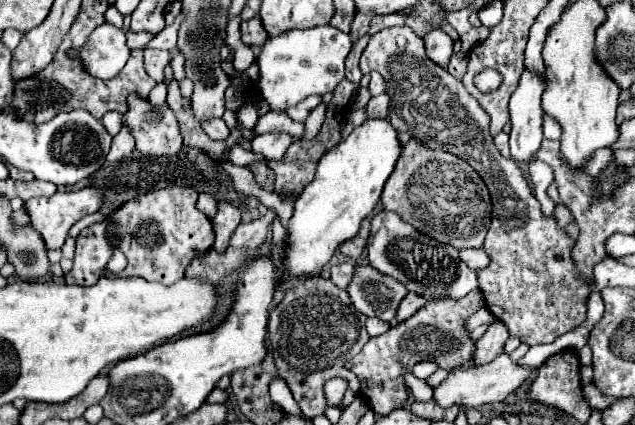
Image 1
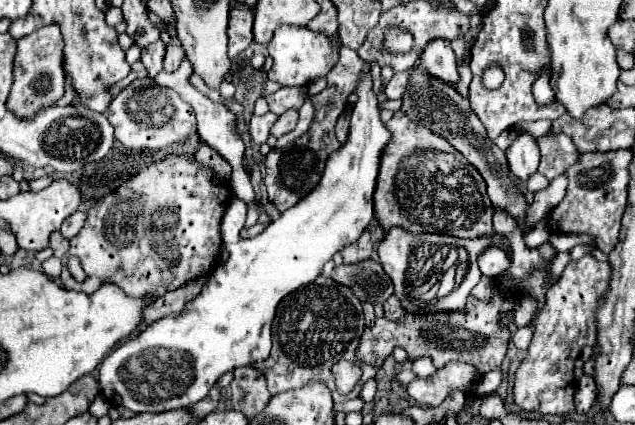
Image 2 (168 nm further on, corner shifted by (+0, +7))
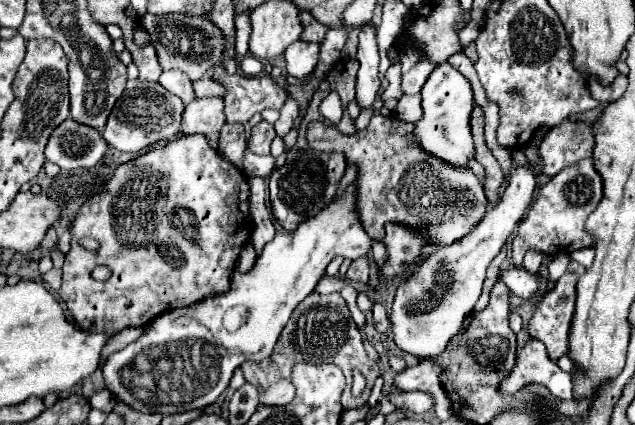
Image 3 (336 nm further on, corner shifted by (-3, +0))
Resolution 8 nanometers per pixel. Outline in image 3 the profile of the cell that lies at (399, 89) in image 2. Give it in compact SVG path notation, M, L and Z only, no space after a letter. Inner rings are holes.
M426 60L414 64L412 70L402 76L402 92L404 94L418 94L420 88L424 86L426 78L430 76L432 68L434 68L434 64L428 64Z

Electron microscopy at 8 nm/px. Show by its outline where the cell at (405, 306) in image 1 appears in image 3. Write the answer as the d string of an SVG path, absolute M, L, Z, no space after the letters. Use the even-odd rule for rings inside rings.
M374 304L374 320L376 320L376 330L378 332L386 332L390 328L390 318L388 312L384 308L384 304Z

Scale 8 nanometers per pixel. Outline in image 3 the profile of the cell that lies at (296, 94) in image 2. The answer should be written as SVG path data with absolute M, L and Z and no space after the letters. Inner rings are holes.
M216 66L212 78L222 82L226 88L224 96L224 114L226 122L246 124L252 114L262 112L266 108L280 110L286 102L286 90L278 86L272 78L258 76L242 76L242 74L226 74L224 68Z

